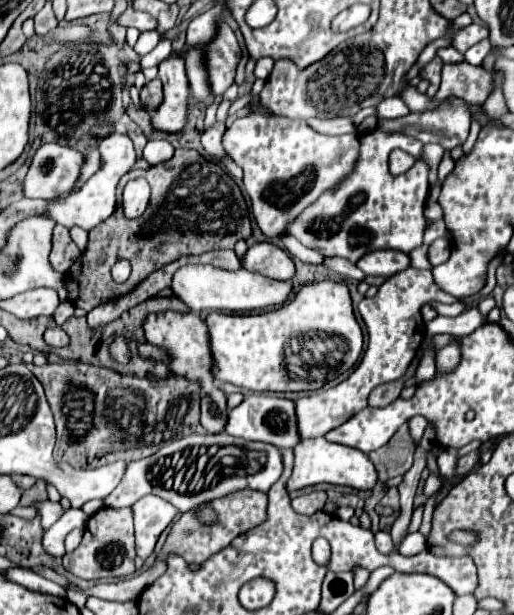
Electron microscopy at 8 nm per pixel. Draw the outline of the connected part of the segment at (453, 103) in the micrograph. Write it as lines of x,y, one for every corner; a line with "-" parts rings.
448,97
444,99
444,109
436,109
436,113
410,113
394,121
382,119
378,127
384,131
400,131
422,143
438,143
446,151
452,151
464,145
468,137
470,111
468,103

